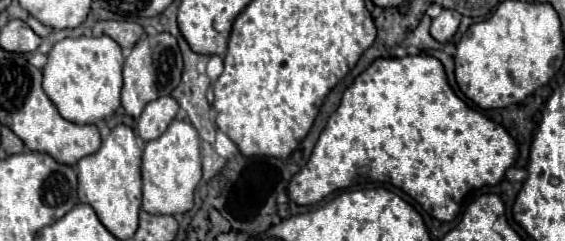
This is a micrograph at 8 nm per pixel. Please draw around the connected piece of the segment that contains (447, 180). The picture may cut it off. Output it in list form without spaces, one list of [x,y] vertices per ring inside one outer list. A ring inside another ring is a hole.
[[[414,54],[414,56],[404,56],[402,60],[400,58],[378,58],[374,60],[374,64],[364,70],[356,80],[354,84],[344,92],[342,96],[342,102],[338,106],[338,110],[328,118],[328,124],[326,128],[322,130],[314,150],[312,150],[312,156],[308,160],[308,164],[290,180],[288,184],[288,196],[296,202],[296,204],[302,204],[302,206],[312,206],[312,204],[318,204],[322,198],[326,198],[328,194],[336,192],[336,190],[346,190],[346,188],[352,188],[352,186],[358,186],[362,184],[362,166],[368,168],[368,178],[372,180],[378,180],[378,182],[384,182],[384,178],[388,176],[390,184],[398,186],[400,190],[404,190],[408,196],[412,196],[430,216],[442,220],[442,222],[450,222],[456,218],[458,210],[460,210],[460,204],[462,204],[462,198],[474,190],[474,188],[482,188],[482,186],[494,186],[498,184],[502,178],[504,178],[504,172],[516,162],[516,156],[518,156],[518,148],[516,148],[516,142],[514,138],[496,122],[492,122],[490,118],[486,118],[482,112],[470,108],[464,100],[460,100],[454,90],[450,88],[448,80],[446,80],[446,72],[444,72],[444,66],[438,58],[434,56],[428,56],[428,54]]]

